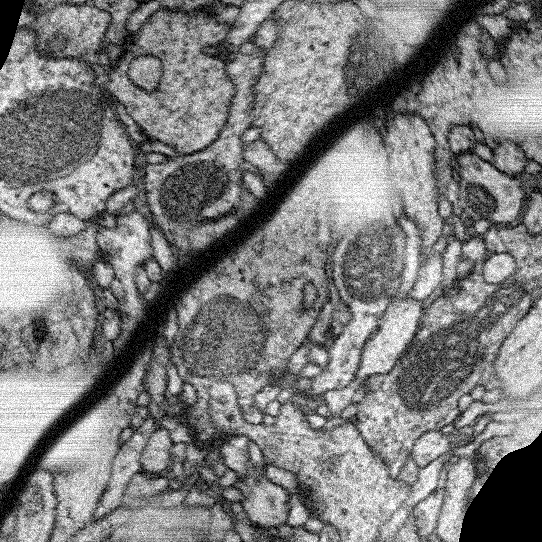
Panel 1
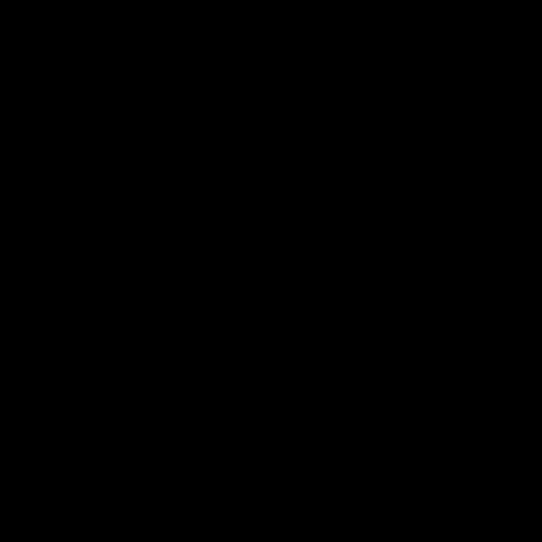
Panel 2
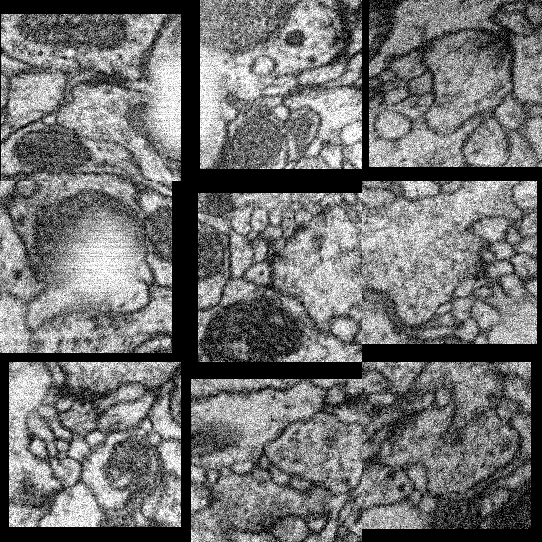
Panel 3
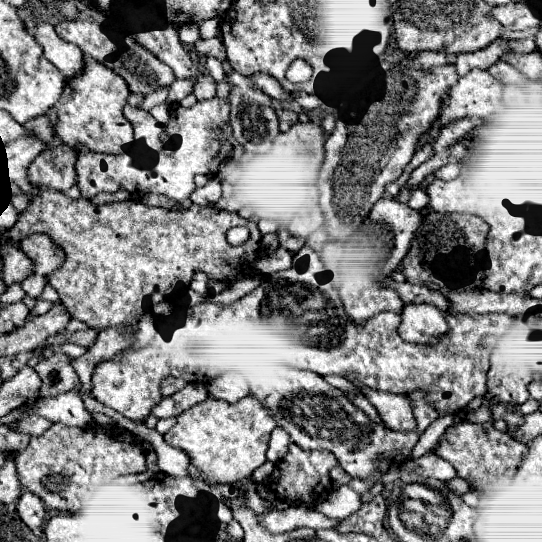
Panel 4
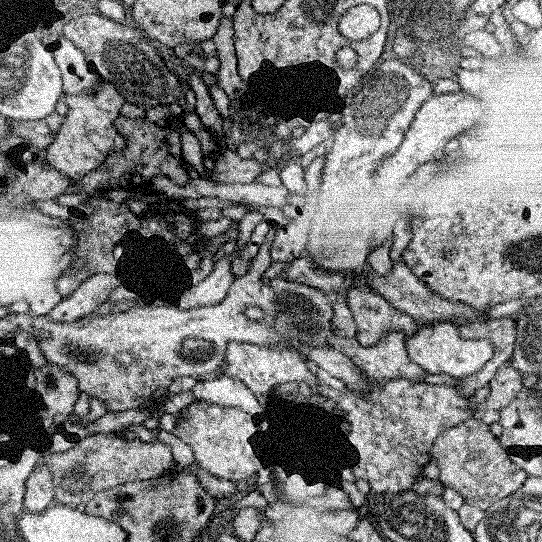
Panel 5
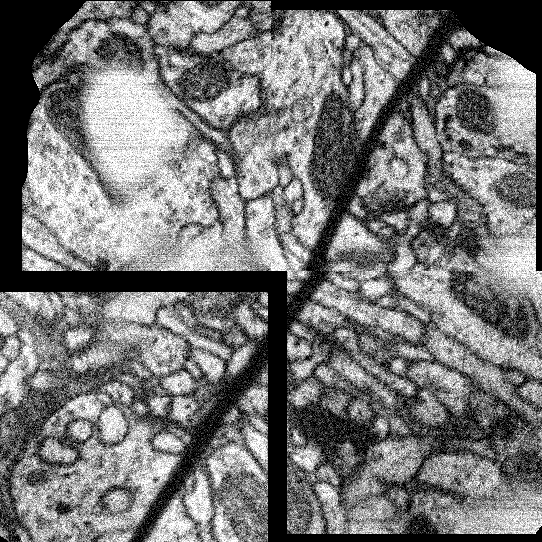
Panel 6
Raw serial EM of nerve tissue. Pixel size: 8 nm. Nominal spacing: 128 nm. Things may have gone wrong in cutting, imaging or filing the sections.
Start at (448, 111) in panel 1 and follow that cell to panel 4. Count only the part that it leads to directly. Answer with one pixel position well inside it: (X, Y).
(294, 317)

